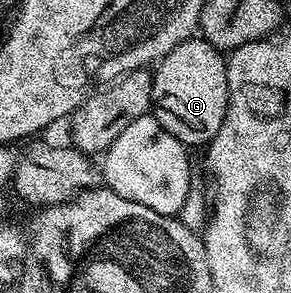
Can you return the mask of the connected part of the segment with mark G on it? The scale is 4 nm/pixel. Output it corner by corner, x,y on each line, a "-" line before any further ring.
191,37
176,45
158,60
152,74
152,114
187,148
201,148
220,133
226,111
232,102
232,92
226,72
227,56
207,40

